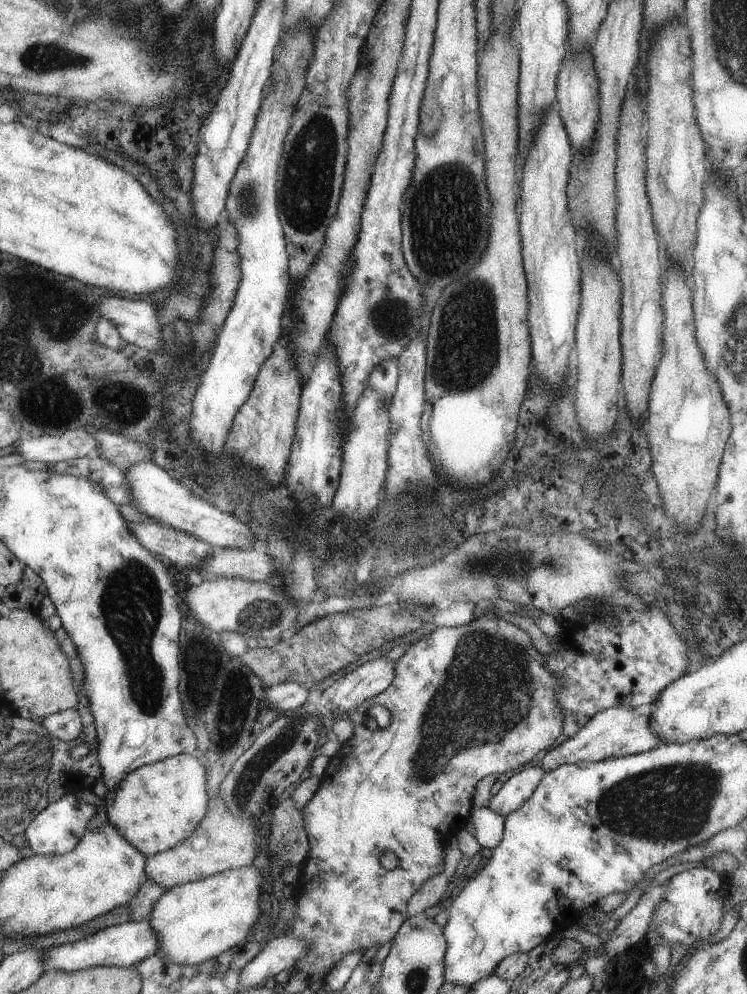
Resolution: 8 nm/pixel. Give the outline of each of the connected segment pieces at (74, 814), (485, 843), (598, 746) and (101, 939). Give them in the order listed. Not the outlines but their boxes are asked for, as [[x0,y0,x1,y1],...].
[[23,792,97,855],[468,807,504,849],[537,706,663,773],[43,919,159,972]]

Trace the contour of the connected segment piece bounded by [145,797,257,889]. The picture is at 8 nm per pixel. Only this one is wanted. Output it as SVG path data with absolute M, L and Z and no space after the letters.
M221 798L210 800L208 812L194 832L173 848L150 855L145 862L147 879L167 889L216 873L250 866L257 854L255 819L234 816Z

